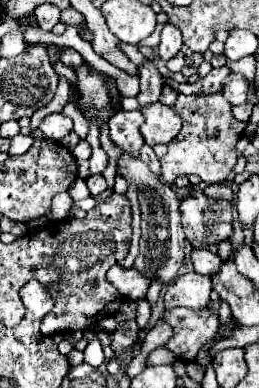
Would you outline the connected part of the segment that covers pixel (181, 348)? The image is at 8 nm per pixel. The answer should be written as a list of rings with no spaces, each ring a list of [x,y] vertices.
[[[174,308],[164,312],[164,316],[174,328],[174,336],[166,348],[184,362],[192,362],[196,358],[198,350],[216,336],[220,324],[218,312],[212,308],[204,308],[200,312],[192,312],[190,308]]]

